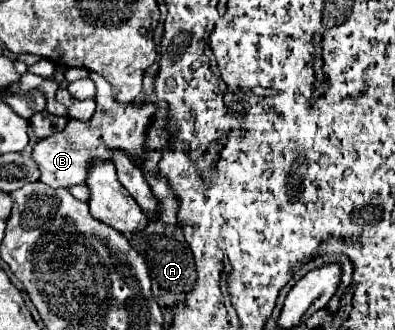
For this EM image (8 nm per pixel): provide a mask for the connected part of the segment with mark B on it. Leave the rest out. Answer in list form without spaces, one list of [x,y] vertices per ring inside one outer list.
[[[90,71],[89,76],[95,86],[99,86],[97,110],[95,110],[93,118],[87,122],[69,120],[61,132],[57,132],[55,136],[47,136],[47,138],[39,140],[31,152],[35,164],[39,166],[39,174],[41,174],[39,180],[51,188],[61,188],[61,186],[69,188],[73,184],[85,184],[85,172],[87,172],[89,162],[93,158],[109,160],[111,148],[125,150],[131,160],[143,156],[145,132],[147,132],[147,126],[151,124],[151,118],[155,114],[155,106],[151,106],[151,104],[141,106],[141,108],[131,106],[131,104],[123,106],[123,104],[115,102],[113,88],[101,76],[97,76],[92,71]]]

